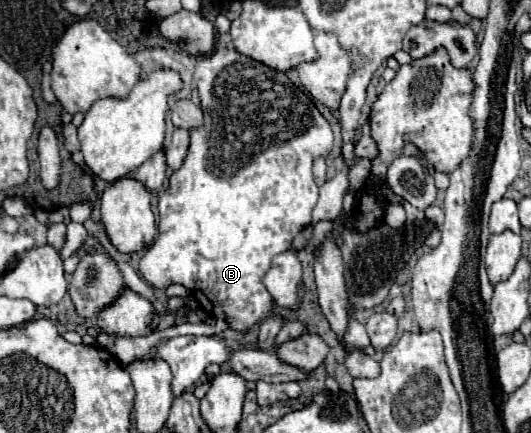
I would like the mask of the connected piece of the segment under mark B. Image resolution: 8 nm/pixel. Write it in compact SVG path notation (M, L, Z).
M220 34L216 38L216 44L214 44L214 50L206 56L200 56L196 60L196 70L194 70L194 80L196 80L196 86L198 86L198 92L200 92L200 104L202 104L202 110L204 110L204 126L200 130L192 130L190 132L190 150L188 150L188 156L182 164L180 170L176 170L172 176L170 176L170 186L166 192L160 194L160 202L158 202L158 212L160 212L160 224L158 224L158 238L148 246L148 250L144 252L142 260L140 260L140 274L142 278L158 288L158 290L166 290L170 284L182 284L192 296L194 300L198 302L198 306L204 310L204 312L212 312L216 320L224 318L228 320L230 328L236 330L236 332L246 332L250 330L254 324L262 322L264 318L272 316L274 312L274 298L272 294L266 290L262 278L266 276L266 272L270 270L270 264L272 264L272 258L280 252L286 252L290 246L292 246L292 240L294 236L306 228L308 224L312 224L312 210L318 202L318 186L314 182L314 176L312 176L312 160L314 156L328 156L330 150L332 150L332 142L334 142L334 136L332 136L332 130L330 130L330 124L324 120L324 116L318 112L318 108L314 106L314 102L302 92L298 90L284 72L276 72L268 66L264 66L262 62L256 62L244 54L240 54L234 44L232 44L232 38L230 34Z

